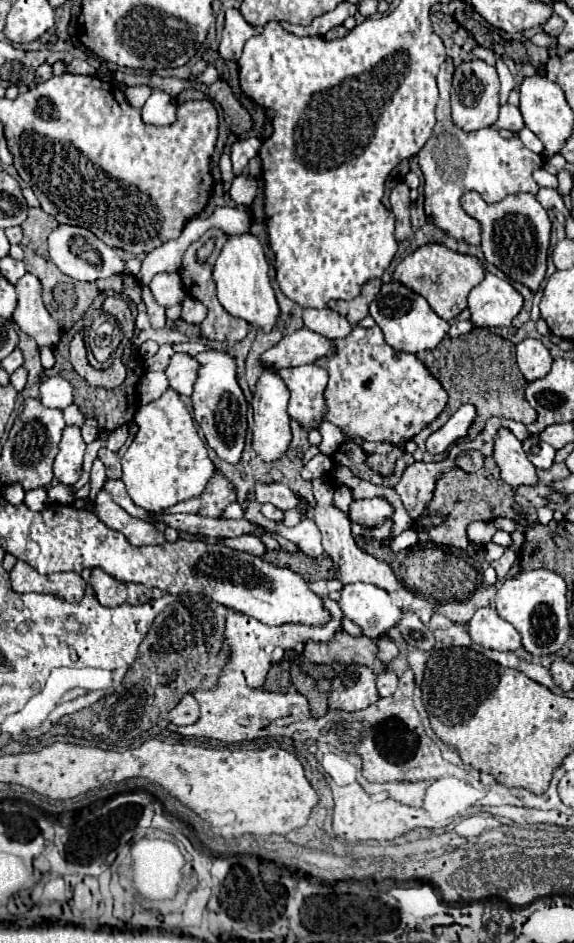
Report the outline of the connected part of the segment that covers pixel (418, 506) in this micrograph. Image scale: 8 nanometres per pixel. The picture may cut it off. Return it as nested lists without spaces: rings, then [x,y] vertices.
[[[416,461],[404,471],[402,479],[394,487],[404,503],[404,509],[414,521],[420,521],[424,525],[438,525],[444,521],[444,517],[422,517],[424,507],[434,493],[436,473],[444,473],[444,471],[446,471],[446,461],[442,463]]]

